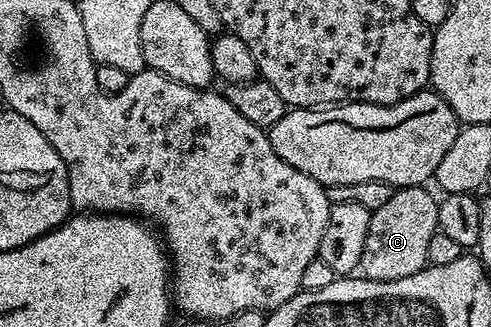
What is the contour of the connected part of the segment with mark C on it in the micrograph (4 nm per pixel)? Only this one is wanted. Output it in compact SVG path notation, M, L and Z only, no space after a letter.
M425 187L399 188L392 198L380 206L380 210L371 212L368 238L364 242L364 254L360 272L367 280L391 280L406 278L408 274L416 274L428 264L428 242L432 242L432 234L438 231L438 200Z

